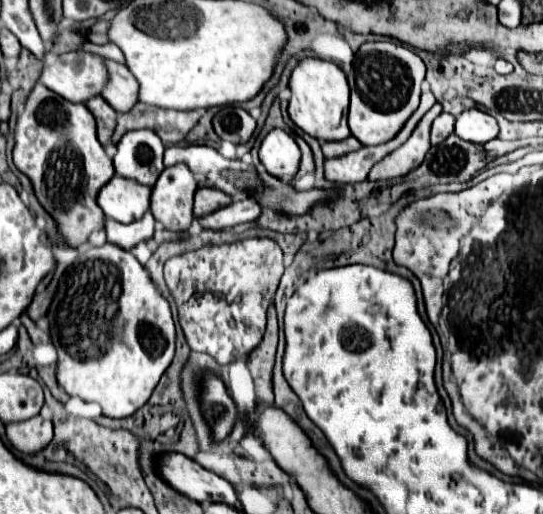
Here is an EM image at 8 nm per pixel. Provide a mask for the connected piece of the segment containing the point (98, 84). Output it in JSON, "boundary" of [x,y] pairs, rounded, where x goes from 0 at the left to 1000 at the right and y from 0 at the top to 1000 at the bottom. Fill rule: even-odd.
{"boundary":[[[147,97],[110,105],[99,125],[77,132],[74,160],[129,198],[158,198],[192,171],[188,109]]]}

